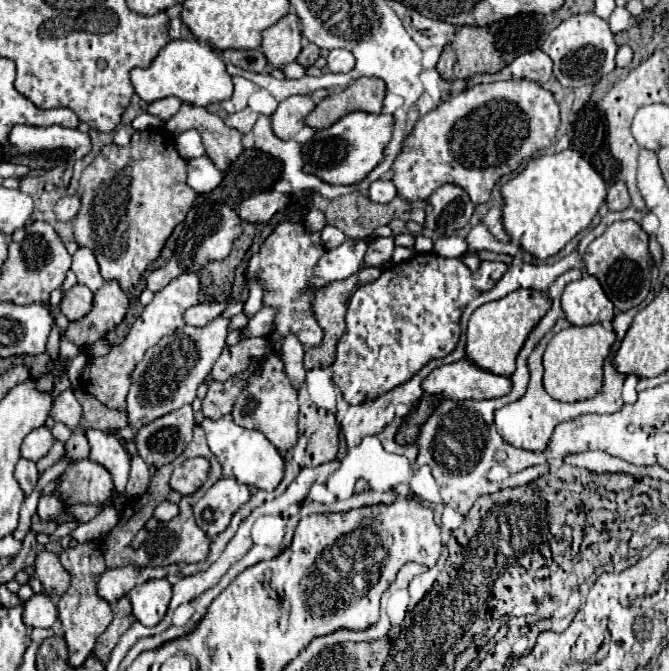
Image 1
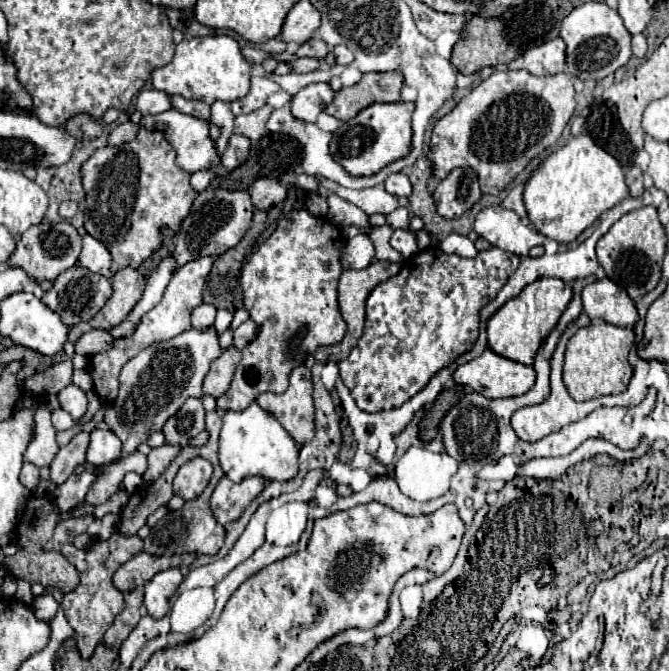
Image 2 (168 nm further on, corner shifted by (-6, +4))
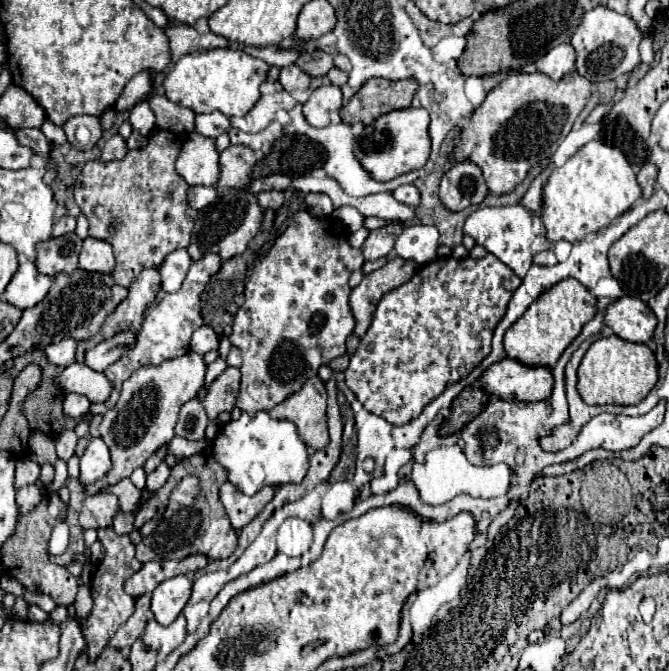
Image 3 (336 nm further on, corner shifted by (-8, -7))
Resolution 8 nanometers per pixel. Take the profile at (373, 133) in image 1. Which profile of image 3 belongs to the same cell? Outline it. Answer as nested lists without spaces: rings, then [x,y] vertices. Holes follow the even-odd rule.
[[[426,108],[392,110],[380,116],[374,124],[364,128],[366,134],[356,144],[356,156],[376,180],[392,180],[400,174],[418,170],[428,162],[432,148],[428,136],[428,124],[430,124],[430,114]]]

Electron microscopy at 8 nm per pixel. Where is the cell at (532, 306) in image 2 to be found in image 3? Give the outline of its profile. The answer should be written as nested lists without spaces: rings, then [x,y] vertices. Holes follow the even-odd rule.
[[[566,278],[546,290],[526,312],[518,318],[504,336],[504,348],[510,358],[528,366],[550,366],[562,356],[570,342],[580,334],[580,328],[592,320],[596,312],[596,296],[578,280]]]

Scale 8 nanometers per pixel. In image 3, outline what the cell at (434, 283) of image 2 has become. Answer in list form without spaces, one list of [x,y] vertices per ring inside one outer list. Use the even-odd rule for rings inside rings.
[[[486,254],[480,260],[456,260],[450,256],[424,264],[406,284],[390,290],[378,302],[372,324],[344,370],[348,388],[358,396],[368,412],[388,420],[394,426],[408,424],[420,416],[424,406],[438,398],[444,388],[466,378],[480,364],[480,360],[488,356],[492,332],[502,320],[508,300],[518,286],[520,278],[494,254]]]

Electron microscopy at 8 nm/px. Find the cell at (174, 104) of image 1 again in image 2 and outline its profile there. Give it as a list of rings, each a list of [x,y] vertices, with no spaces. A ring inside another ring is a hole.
[[[144,89],[140,91],[136,99],[136,109],[142,115],[156,115],[162,111],[168,111],[170,105],[170,95],[166,91],[156,91],[156,89]]]

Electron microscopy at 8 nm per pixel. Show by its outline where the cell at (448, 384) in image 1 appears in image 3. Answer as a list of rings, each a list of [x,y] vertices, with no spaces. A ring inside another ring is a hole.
[[[514,358],[492,364],[480,378],[484,390],[502,400],[540,402],[552,394],[552,368],[526,366]]]

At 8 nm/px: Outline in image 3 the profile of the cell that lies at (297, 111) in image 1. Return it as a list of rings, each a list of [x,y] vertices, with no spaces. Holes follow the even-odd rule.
[[[334,84],[316,88],[304,104],[304,116],[312,126],[328,126],[330,112],[342,108],[342,90]]]

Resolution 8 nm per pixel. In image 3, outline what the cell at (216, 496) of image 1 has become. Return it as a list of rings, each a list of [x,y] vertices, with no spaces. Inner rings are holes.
[[[230,482],[222,484],[222,488],[220,488],[220,500],[222,500],[222,504],[224,504],[226,512],[228,512],[228,518],[230,518],[232,526],[234,526],[234,530],[240,530],[246,524],[250,524],[272,498],[274,498],[274,488],[272,486],[262,488],[254,496],[242,494]]]

